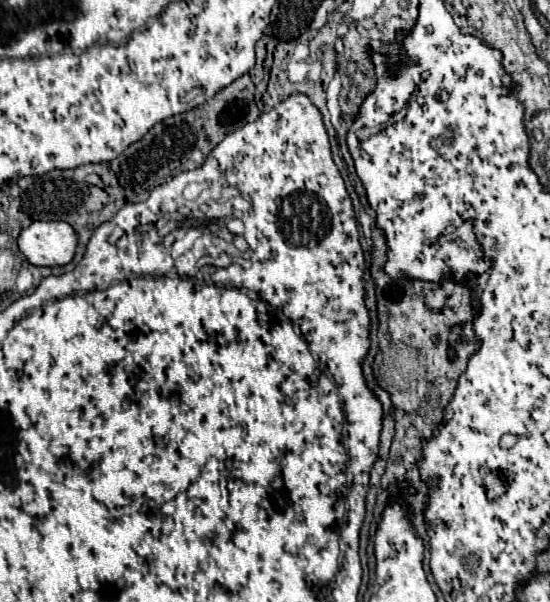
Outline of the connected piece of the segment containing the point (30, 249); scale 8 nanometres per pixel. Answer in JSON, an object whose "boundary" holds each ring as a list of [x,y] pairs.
{"boundary":[[[32,222],[20,232],[18,248],[34,266],[66,266],[76,252],[76,232],[68,222]]]}

